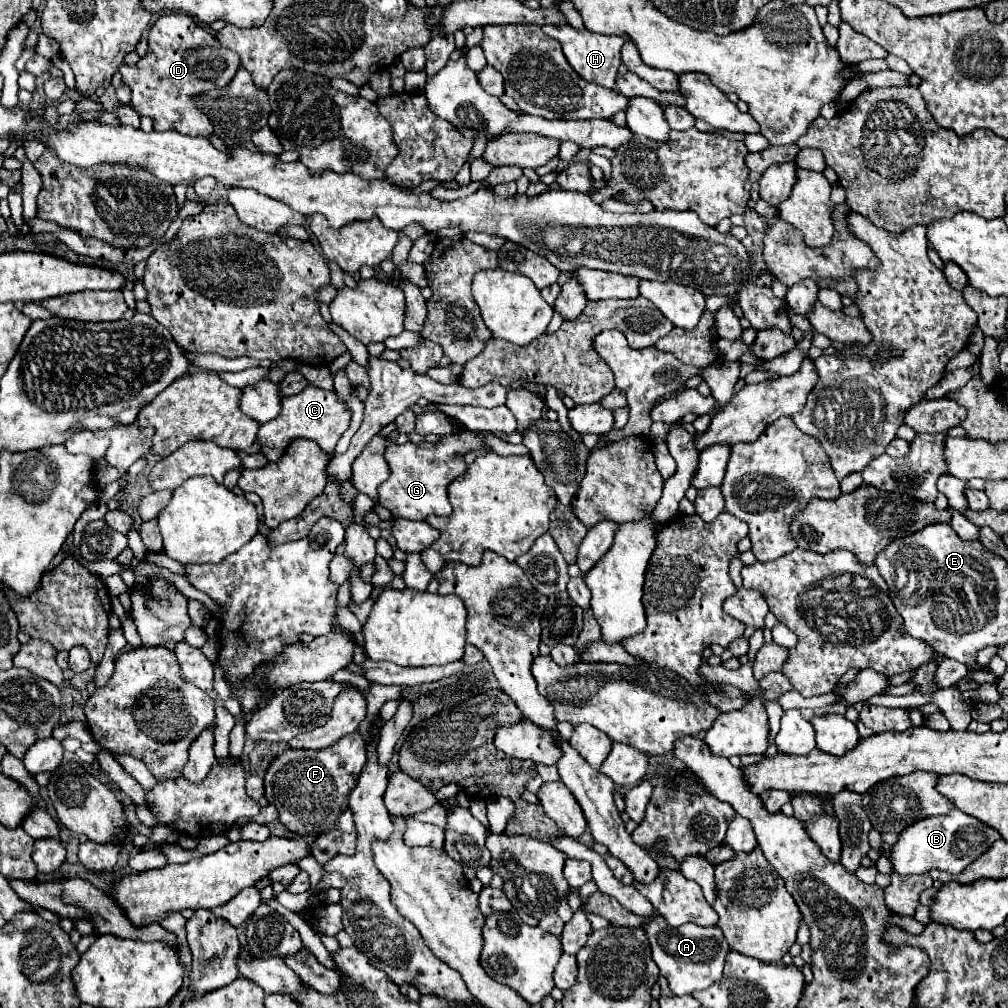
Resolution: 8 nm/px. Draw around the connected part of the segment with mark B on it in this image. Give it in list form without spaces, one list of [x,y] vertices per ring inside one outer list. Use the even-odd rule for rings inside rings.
[[[953,809],[947,815],[919,819],[919,823],[911,823],[909,827],[905,827],[887,857],[893,865],[893,871],[899,875],[929,873],[931,869],[955,875],[961,873],[969,863],[979,859],[979,855],[983,855],[983,851],[987,851],[987,847],[991,847],[995,839],[999,839],[997,831],[993,831],[985,823],[979,823],[973,817],[967,817],[967,813]]]

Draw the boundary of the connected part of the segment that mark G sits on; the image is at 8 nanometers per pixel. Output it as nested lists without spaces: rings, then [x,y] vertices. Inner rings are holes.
[[[459,431],[451,435],[443,435],[433,447],[419,447],[413,443],[397,445],[389,441],[387,447],[387,463],[391,469],[391,475],[385,483],[379,485],[379,503],[391,511],[395,519],[413,519],[423,521],[427,515],[451,515],[451,503],[447,497],[447,487],[457,477],[467,473],[467,465],[463,461],[465,453],[479,451],[487,447],[485,437],[473,431]]]

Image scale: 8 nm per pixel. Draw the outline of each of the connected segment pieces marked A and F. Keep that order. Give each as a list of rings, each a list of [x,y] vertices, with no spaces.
[[[571,837],[555,839],[555,843],[551,843],[551,845],[555,845],[559,851],[563,851],[567,857],[589,861],[593,865],[593,879],[595,879],[599,891],[603,891],[607,895],[615,895],[615,899],[627,911],[647,919],[641,925],[641,929],[647,933],[647,939],[649,939],[649,945],[651,945],[651,951],[653,951],[653,961],[657,963],[661,975],[667,977],[669,989],[675,995],[679,995],[679,997],[693,995],[695,991],[703,991],[703,989],[711,987],[715,981],[721,979],[725,955],[729,953],[729,945],[723,939],[723,933],[719,931],[719,927],[699,927],[699,925],[693,925],[693,923],[685,923],[681,927],[671,927],[669,929],[667,921],[661,919],[661,915],[655,911],[655,907],[635,887],[623,887],[623,883],[619,883],[611,875],[611,869],[607,867],[603,857],[597,855],[591,847],[585,847],[585,845],[581,845],[579,841],[575,841]]]
[[[355,731],[355,735],[345,735],[341,743],[335,743],[335,747],[327,747],[327,751],[295,751],[287,749],[283,755],[279,755],[273,765],[265,773],[265,799],[277,807],[279,821],[301,837],[317,837],[321,833],[327,833],[335,827],[337,817],[347,809],[349,795],[359,779],[361,767],[367,761],[365,753],[365,741]]]

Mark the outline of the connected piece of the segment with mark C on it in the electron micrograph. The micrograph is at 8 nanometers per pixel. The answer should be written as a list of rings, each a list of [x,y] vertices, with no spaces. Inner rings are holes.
[[[307,385],[301,393],[285,397],[281,403],[281,413],[271,419],[269,423],[263,423],[259,427],[257,433],[257,441],[261,445],[261,453],[269,459],[269,461],[277,461],[281,457],[281,453],[285,451],[287,443],[295,437],[305,437],[305,439],[313,439],[319,443],[319,447],[327,453],[333,453],[339,437],[347,431],[351,421],[351,411],[345,407],[345,401],[341,401],[337,397],[337,393],[333,391],[325,391],[313,385]]]

